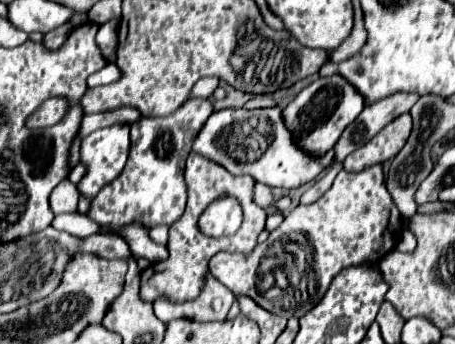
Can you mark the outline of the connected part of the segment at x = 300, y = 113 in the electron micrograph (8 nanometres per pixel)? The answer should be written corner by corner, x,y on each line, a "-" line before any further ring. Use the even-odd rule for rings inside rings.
341,75
319,77
311,85
307,85
283,111
285,125
293,133
299,147
309,151
311,155
321,155
329,151
337,139
341,137
343,129
363,111
365,99
357,95
355,87
347,83

